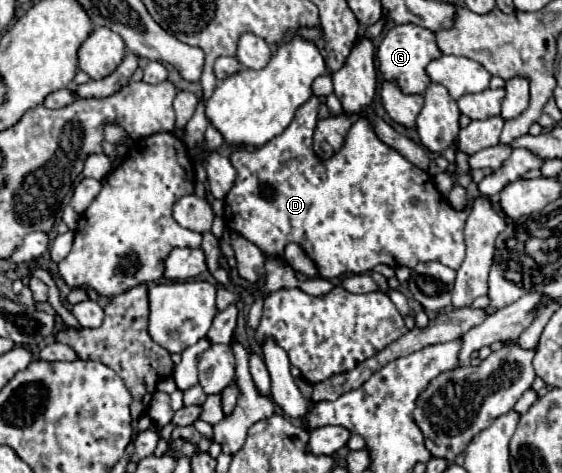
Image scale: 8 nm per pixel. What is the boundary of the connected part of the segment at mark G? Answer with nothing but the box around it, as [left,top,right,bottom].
[378,24,442,94]

